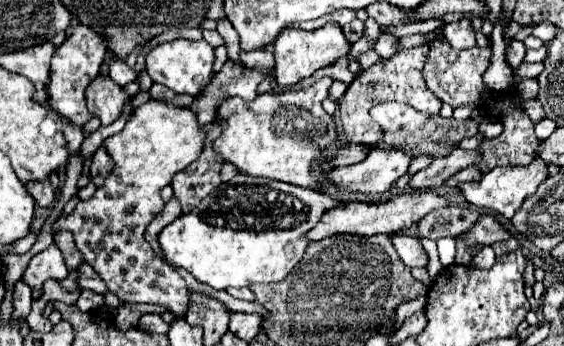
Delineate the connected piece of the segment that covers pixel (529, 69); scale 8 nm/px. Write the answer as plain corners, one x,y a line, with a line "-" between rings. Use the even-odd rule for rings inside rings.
522,62
514,72
516,72
522,80
524,80
524,78
536,78
536,76
542,72
542,62
540,62
540,64
528,64
528,62

